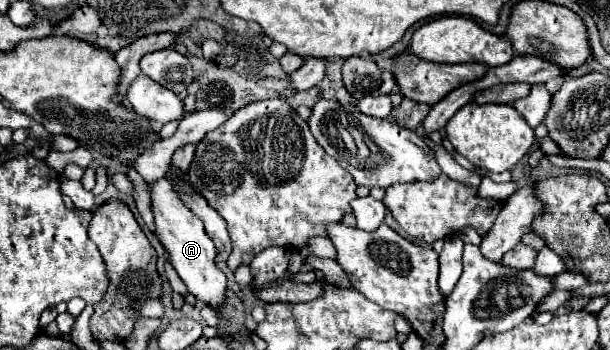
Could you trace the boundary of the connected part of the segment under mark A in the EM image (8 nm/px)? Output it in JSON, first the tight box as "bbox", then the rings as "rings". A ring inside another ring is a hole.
{"bbox":[152,179,226,309],"rings":[[[158,179],[152,183],[152,213],[154,213],[154,223],[156,223],[156,237],[164,245],[168,253],[168,261],[180,275],[180,279],[186,283],[188,291],[200,299],[218,309],[224,301],[226,293],[226,275],[216,267],[214,257],[216,257],[216,247],[212,239],[204,231],[204,223],[200,217],[196,217],[180,199],[180,195],[174,191],[168,179]]]}

